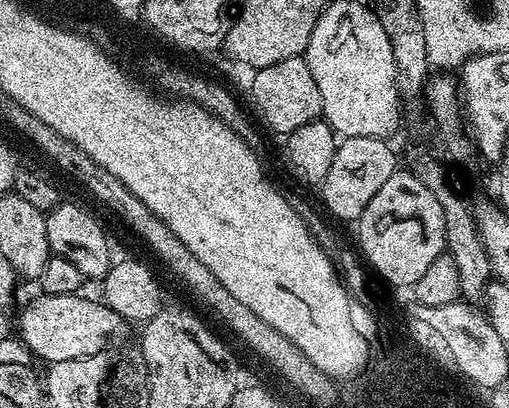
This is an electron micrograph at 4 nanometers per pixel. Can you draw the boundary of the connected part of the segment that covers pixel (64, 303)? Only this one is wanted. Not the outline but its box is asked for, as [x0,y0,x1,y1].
[20,294,127,365]

